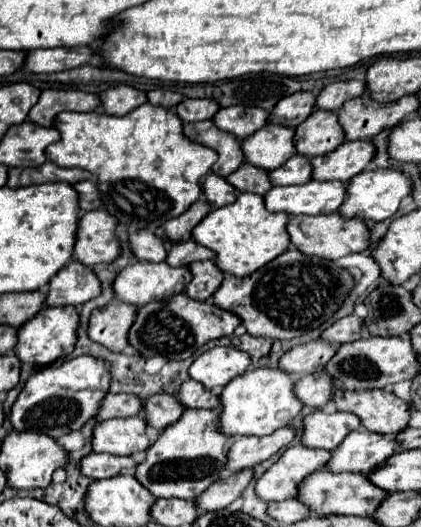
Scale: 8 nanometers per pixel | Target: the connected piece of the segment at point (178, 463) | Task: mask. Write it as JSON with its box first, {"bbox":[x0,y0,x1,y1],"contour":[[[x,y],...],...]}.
{"bbox":[135,409,229,499],"contour":[[[185,409],[181,419],[175,425],[169,425],[161,437],[149,447],[147,459],[137,465],[135,477],[155,495],[155,497],[179,497],[179,499],[197,499],[209,485],[219,479],[219,471],[227,465],[227,447],[229,435],[221,433],[221,409]]]}

